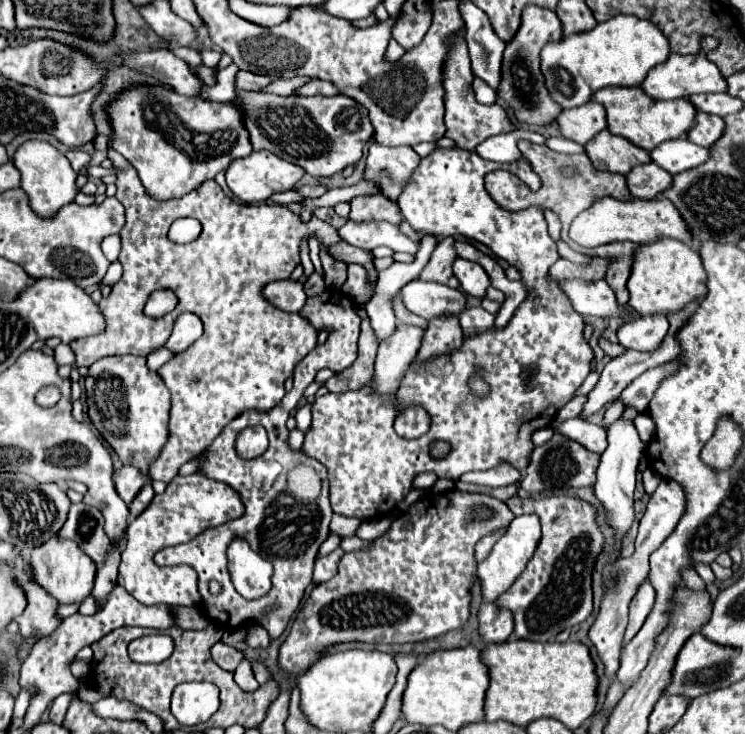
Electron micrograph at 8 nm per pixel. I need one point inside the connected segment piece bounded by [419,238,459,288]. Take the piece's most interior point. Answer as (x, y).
(438, 269)

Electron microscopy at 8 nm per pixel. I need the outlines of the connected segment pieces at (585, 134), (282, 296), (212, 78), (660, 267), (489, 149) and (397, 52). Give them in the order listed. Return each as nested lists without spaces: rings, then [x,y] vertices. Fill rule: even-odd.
[[[587,102],[579,108],[563,110],[557,124],[563,138],[585,146],[597,132],[607,128],[605,108],[597,102]]]
[[[293,280],[269,282],[263,288],[263,296],[265,296],[265,300],[269,300],[269,304],[279,306],[289,312],[301,312],[307,302],[307,296],[303,292],[303,284],[293,282]]]
[[[200,66],[192,68],[196,75],[203,81],[204,84],[208,86],[214,86],[216,84],[216,74],[214,71],[206,66]]]
[[[657,238],[649,246],[639,246],[633,254],[633,270],[627,282],[629,288],[629,306],[641,316],[649,314],[669,314],[681,310],[691,300],[699,298],[707,290],[707,274],[701,266],[701,256],[683,242],[675,238]]]
[[[513,130],[509,134],[499,134],[481,142],[475,152],[485,158],[485,160],[491,160],[495,162],[514,162],[518,160],[522,155],[517,150],[517,142],[519,138],[527,138],[529,142],[533,144],[543,144],[545,138],[537,132],[531,132],[531,130]]]
[[[391,38],[391,40],[389,40],[389,48],[387,48],[387,52],[385,52],[385,58],[391,60],[391,62],[395,62],[395,60],[399,60],[403,54],[405,54],[403,46],[401,46],[399,42],[395,42],[395,38]]]

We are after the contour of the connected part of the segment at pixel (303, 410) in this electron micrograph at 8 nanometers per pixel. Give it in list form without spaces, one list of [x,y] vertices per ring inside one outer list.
[[[309,404],[301,406],[301,408],[297,410],[297,414],[295,414],[295,420],[297,420],[297,428],[299,428],[301,432],[307,432],[307,430],[309,430],[309,424],[311,424],[311,406],[309,406]]]

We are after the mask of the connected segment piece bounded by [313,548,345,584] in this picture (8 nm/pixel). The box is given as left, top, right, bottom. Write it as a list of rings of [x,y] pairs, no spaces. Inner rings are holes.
[[[339,548],[323,558],[319,558],[315,562],[315,572],[313,572],[313,584],[321,584],[321,582],[327,582],[329,578],[333,578],[337,574],[337,562],[341,560],[345,552]]]

